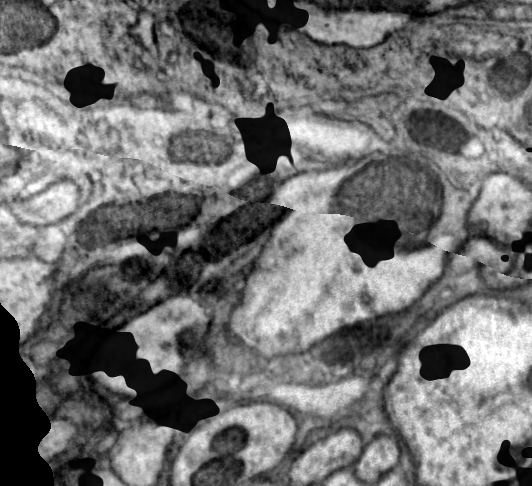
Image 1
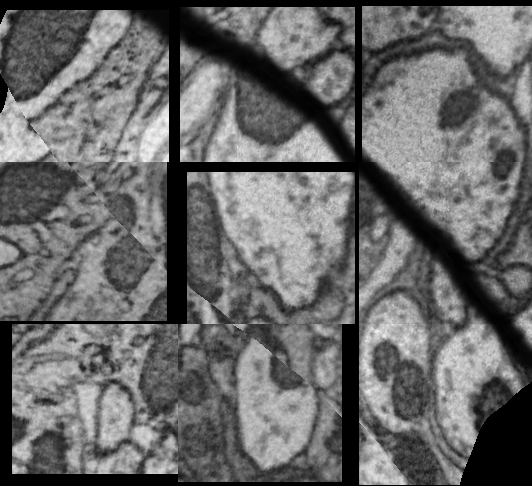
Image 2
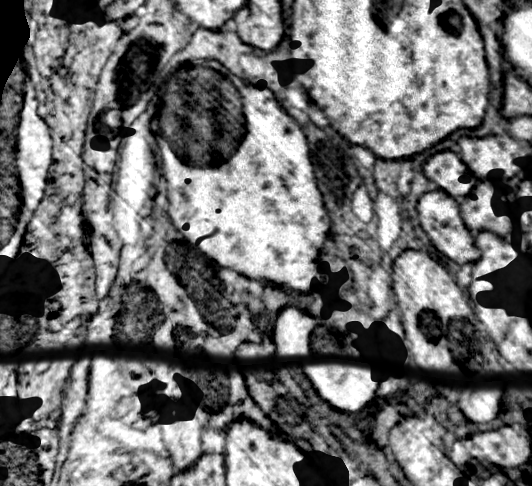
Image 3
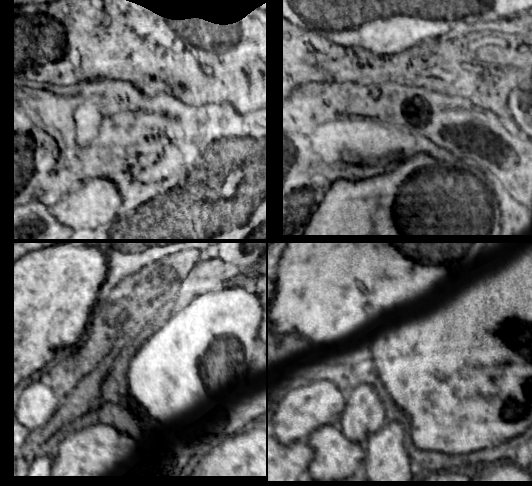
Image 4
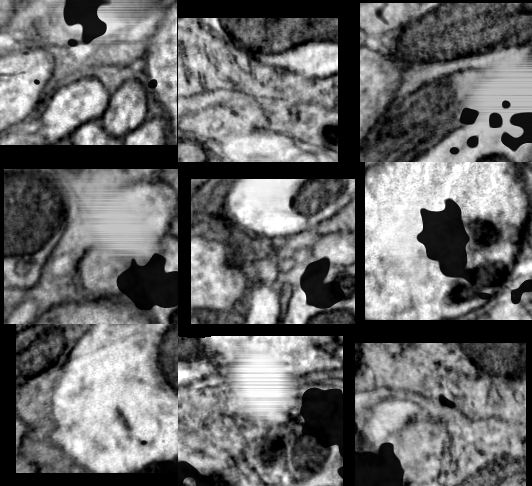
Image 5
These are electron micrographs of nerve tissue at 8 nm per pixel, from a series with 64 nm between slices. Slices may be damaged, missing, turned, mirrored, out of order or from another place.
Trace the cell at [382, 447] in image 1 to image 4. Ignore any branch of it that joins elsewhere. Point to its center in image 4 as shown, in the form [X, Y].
[366, 412]

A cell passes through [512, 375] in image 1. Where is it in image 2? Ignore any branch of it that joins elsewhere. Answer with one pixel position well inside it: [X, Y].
[433, 162]

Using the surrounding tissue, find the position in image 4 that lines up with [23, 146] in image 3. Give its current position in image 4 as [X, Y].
[389, 25]

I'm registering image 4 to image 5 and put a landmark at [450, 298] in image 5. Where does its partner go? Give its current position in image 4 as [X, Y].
[506, 415]

